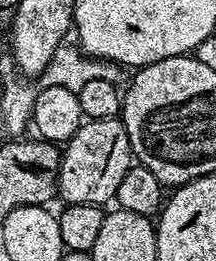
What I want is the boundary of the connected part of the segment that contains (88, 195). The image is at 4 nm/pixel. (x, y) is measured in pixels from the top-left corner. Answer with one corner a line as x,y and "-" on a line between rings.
121,118
86,119
80,129
64,145
61,152
62,163
58,167
58,195
66,198
67,204
76,205
106,205
114,199
116,189
120,189
120,177
128,173
132,166
132,152
128,141
128,129
122,124

